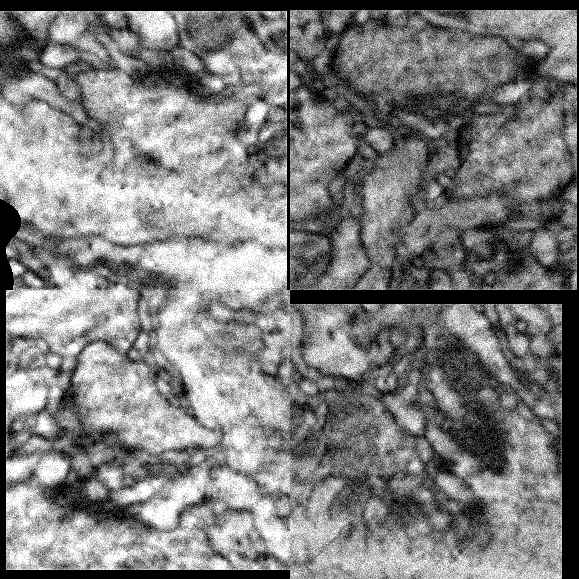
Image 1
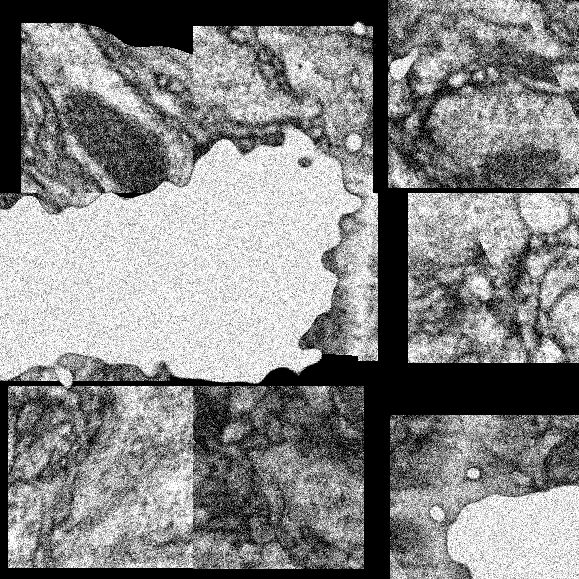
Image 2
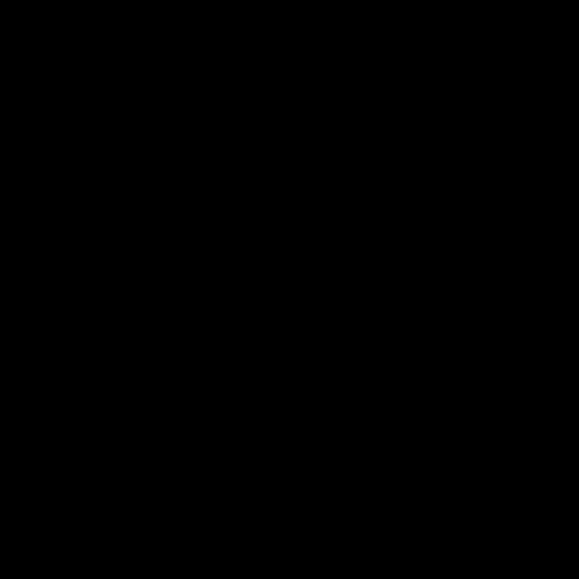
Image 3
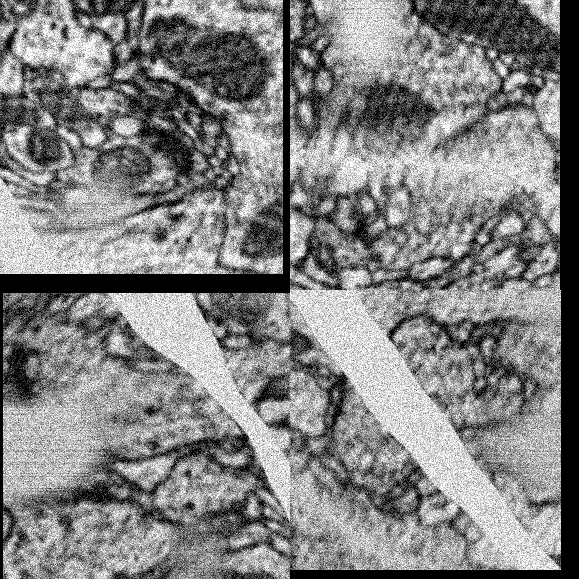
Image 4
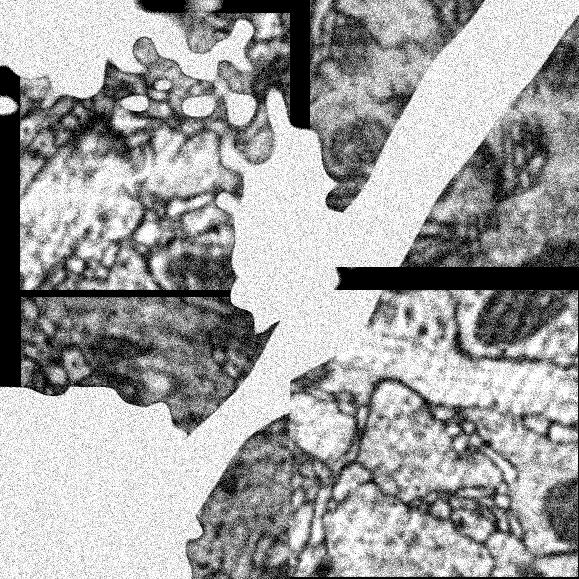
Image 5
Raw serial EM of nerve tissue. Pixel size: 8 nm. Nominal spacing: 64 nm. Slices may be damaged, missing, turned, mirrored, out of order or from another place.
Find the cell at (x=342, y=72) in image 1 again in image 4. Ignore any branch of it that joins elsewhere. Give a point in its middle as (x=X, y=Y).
(x=401, y=77)

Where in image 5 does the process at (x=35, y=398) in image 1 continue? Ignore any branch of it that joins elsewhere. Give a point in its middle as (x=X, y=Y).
(x=323, y=431)

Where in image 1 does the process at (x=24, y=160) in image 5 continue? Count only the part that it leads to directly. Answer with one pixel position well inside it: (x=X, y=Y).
(x=102, y=302)

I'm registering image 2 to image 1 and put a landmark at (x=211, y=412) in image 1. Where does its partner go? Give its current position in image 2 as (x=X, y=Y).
(x=308, y=89)

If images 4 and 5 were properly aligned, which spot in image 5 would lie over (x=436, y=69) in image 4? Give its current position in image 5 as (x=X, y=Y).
(x=152, y=362)

